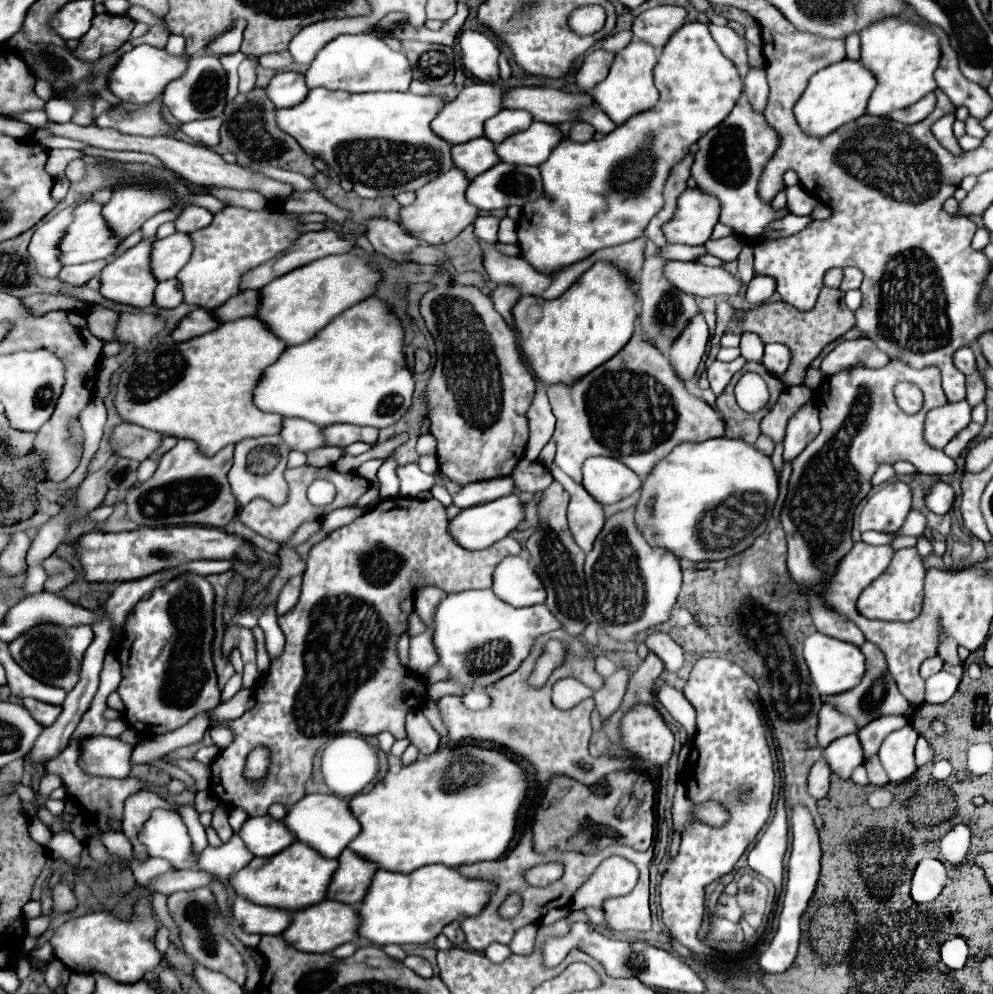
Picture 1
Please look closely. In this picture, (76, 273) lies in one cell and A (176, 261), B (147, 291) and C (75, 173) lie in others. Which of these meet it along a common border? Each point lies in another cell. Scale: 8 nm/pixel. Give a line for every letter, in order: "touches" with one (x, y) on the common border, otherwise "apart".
A: apart
B: touches (104, 268)
C: apart

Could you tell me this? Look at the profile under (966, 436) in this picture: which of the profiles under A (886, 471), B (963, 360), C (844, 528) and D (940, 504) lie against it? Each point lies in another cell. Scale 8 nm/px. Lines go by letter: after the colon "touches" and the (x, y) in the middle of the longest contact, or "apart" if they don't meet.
A: apart
B: apart
C: touches (947, 455)
D: apart

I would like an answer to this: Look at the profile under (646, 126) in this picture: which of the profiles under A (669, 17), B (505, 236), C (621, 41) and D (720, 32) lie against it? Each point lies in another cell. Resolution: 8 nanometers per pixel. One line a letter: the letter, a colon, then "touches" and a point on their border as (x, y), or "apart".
A: touches (670, 37)
B: touches (516, 233)
C: apart
D: touches (723, 53)

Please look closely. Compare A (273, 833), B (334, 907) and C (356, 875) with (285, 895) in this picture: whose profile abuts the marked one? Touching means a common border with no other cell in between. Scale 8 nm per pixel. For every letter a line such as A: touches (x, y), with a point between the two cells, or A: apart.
A: touches (278, 852)
B: touches (310, 905)
C: touches (331, 878)

